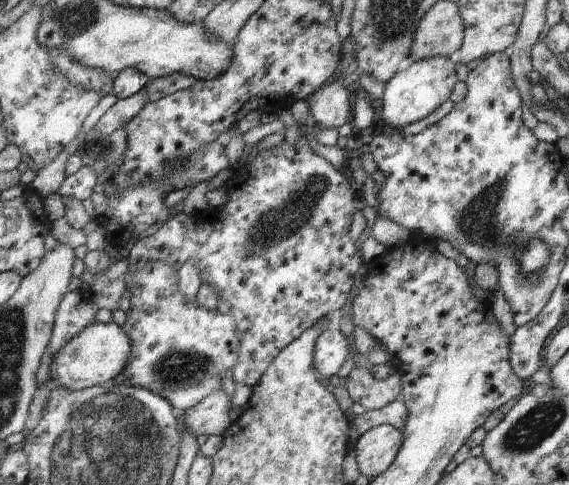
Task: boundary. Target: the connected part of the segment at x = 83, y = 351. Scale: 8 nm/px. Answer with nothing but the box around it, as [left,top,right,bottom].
[51,323,132,390]

